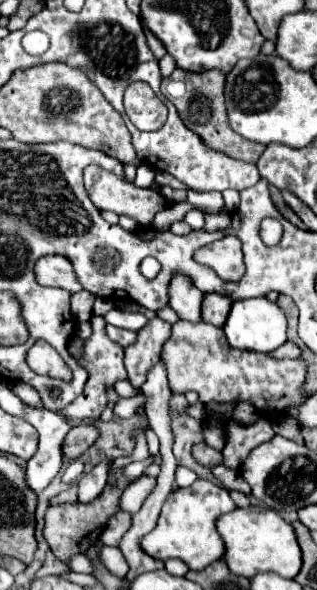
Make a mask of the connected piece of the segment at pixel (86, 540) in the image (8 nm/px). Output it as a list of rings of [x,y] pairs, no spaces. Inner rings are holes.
[[[120,468],[120,472],[116,470],[114,476],[116,476],[116,484],[114,486],[108,484],[106,490],[94,502],[90,502],[90,504],[74,502],[74,504],[58,504],[58,506],[50,506],[48,508],[48,512],[46,512],[46,526],[44,526],[44,538],[48,540],[54,556],[58,560],[62,560],[64,564],[70,562],[72,556],[88,552],[88,548],[94,546],[100,540],[100,534],[102,534],[106,522],[110,520],[110,516],[120,512],[120,496],[122,496],[124,488],[132,480],[124,478],[122,468]]]

